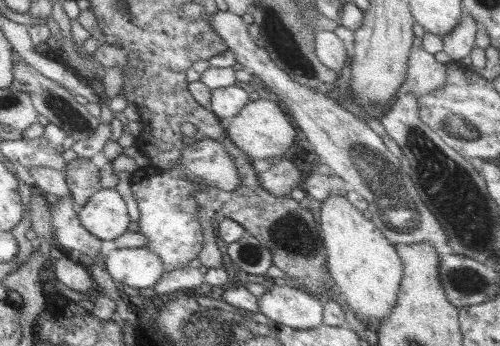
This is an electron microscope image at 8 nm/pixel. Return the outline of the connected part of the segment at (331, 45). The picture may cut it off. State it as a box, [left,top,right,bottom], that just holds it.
[315,31,348,74]

